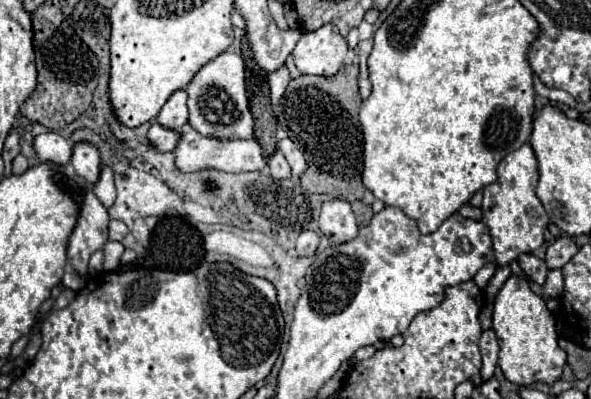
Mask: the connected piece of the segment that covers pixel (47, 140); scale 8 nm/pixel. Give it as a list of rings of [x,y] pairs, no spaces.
[[[45,132],[33,138],[33,150],[43,162],[55,162],[65,166],[71,160],[71,144],[57,132]]]

